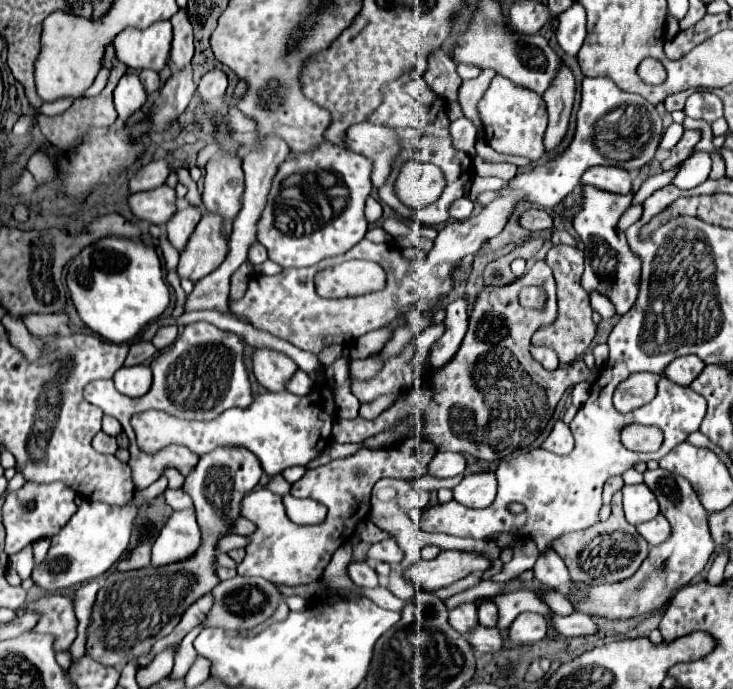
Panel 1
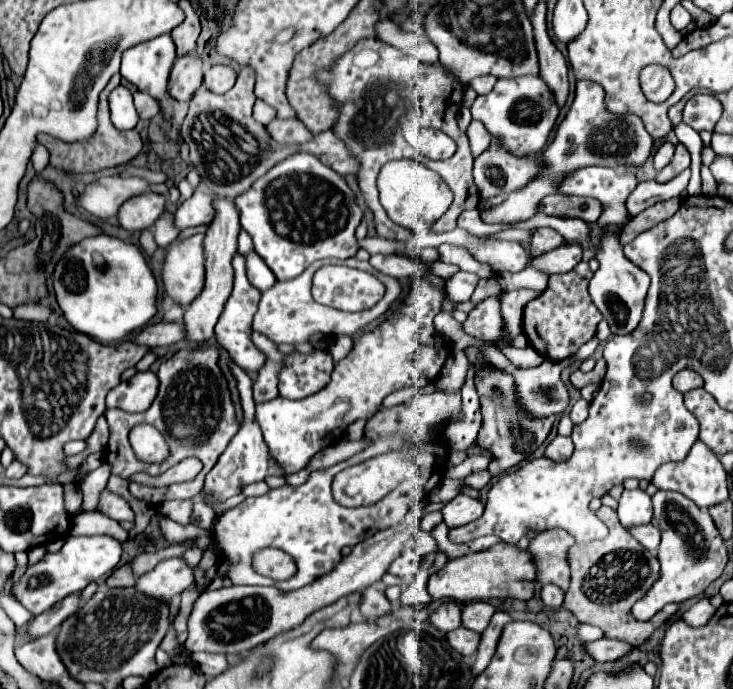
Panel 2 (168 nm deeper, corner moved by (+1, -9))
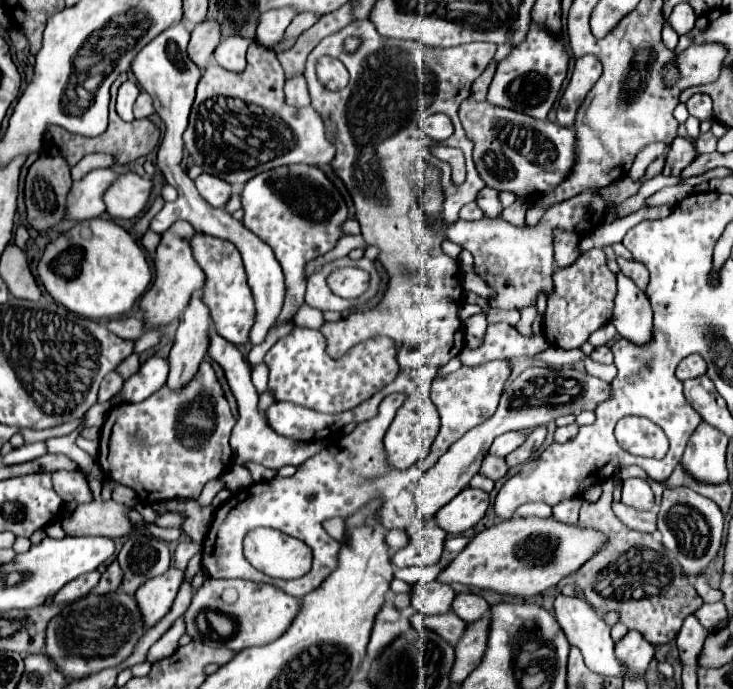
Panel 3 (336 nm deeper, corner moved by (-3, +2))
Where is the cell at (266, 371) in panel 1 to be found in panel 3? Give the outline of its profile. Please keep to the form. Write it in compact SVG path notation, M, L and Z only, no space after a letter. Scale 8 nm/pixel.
M199 233L191 241L195 261L201 265L201 269L207 275L205 287L203 287L203 301L211 309L211 319L215 325L215 331L231 341L233 345L247 345L249 343L249 331L255 323L255 303L251 287L247 285L245 267L241 261L241 253L231 241L217 239L205 233Z

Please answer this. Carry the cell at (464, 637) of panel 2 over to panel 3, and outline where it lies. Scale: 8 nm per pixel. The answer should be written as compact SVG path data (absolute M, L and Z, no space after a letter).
M453 611L443 613L443 615L431 615L431 617L423 617L423 615L415 613L413 625L415 625L415 629L427 627L427 629L435 631L437 635L441 635L451 645L457 645L459 637L463 637L463 633L467 629L467 623L463 623L463 619L457 617Z

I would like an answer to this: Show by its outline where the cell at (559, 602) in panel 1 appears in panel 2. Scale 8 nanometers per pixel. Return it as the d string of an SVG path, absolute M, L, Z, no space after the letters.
M579 624L579 636L581 636L585 642L605 638L603 632L601 632L601 628L595 628L595 626L589 626L589 624Z

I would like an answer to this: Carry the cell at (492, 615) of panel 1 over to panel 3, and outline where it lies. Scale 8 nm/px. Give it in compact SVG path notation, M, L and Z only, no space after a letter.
M463 593L457 595L453 601L453 611L465 621L465 623L475 623L479 621L483 615L487 615L491 609L491 605L475 593Z

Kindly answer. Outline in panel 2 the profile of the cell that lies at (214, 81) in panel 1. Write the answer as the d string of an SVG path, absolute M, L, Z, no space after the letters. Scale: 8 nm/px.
M215 64L215 66L211 66L211 68L205 70L203 86L205 88L211 88L211 92L223 94L223 92L227 92L227 90L233 88L235 80L237 80L237 72L231 66Z

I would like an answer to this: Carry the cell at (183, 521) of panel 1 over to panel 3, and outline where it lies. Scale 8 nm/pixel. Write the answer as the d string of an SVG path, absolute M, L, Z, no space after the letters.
M171 565L167 573L153 577L151 581L145 581L137 589L135 599L143 613L143 621L147 621L145 623L147 627L153 627L171 609L181 583L183 583L181 569Z

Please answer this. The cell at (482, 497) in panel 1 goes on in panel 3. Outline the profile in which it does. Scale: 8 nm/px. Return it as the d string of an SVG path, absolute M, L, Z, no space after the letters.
M465 487L435 515L435 521L451 535L471 529L487 511L489 495L481 489Z

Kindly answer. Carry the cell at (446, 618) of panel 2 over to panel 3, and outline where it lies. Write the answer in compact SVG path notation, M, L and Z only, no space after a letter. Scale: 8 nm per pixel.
M437 581L417 583L413 587L413 607L417 613L429 617L451 611L451 601L455 599L455 591L449 585L441 585Z

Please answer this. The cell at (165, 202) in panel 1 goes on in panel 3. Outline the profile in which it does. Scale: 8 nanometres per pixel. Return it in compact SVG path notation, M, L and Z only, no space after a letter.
M123 173L105 193L107 213L117 219L137 217L145 209L151 189L151 179L139 177L135 173Z

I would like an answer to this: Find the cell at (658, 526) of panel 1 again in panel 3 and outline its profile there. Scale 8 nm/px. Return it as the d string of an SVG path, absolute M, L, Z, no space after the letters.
M613 503L613 511L629 529L643 531L643 533L655 533L657 531L657 513L655 511L637 511L623 503Z

